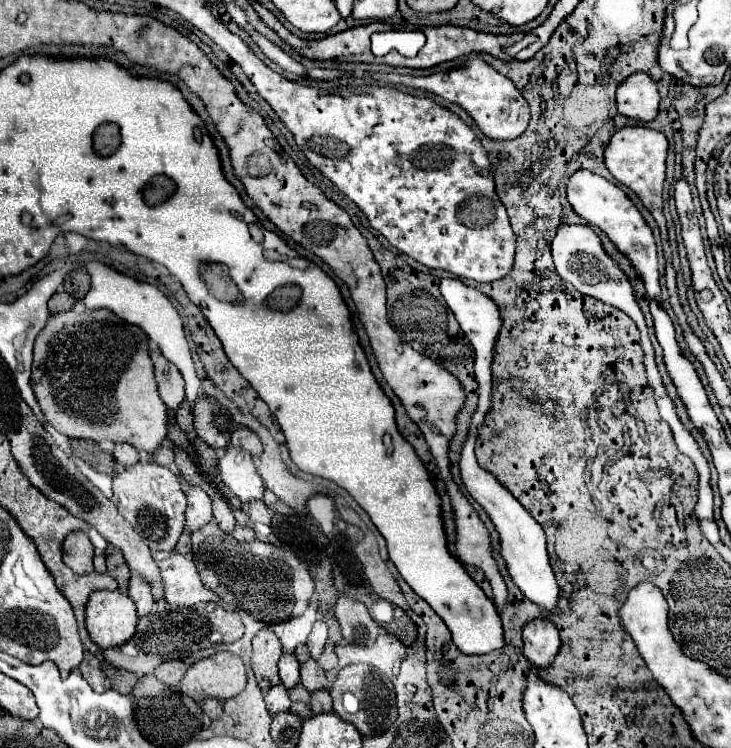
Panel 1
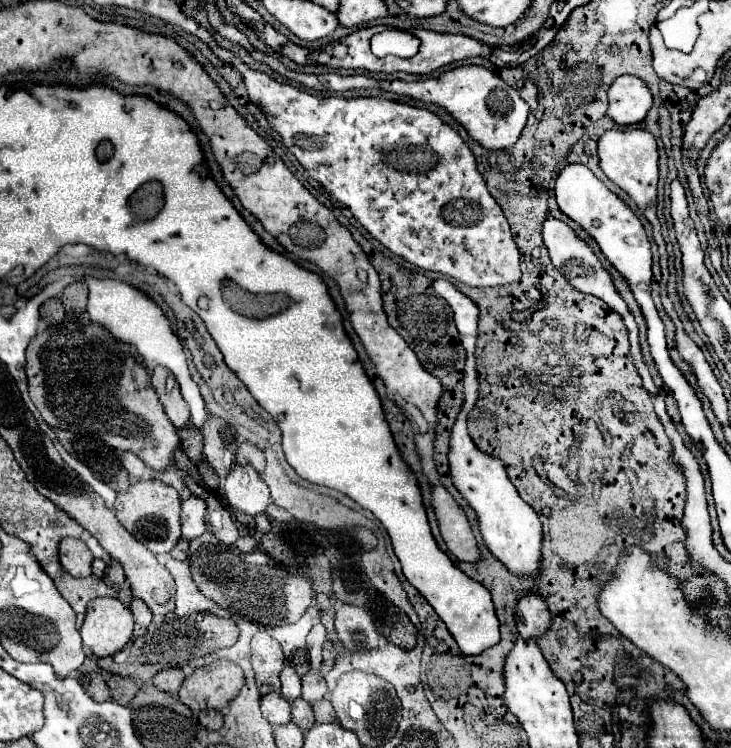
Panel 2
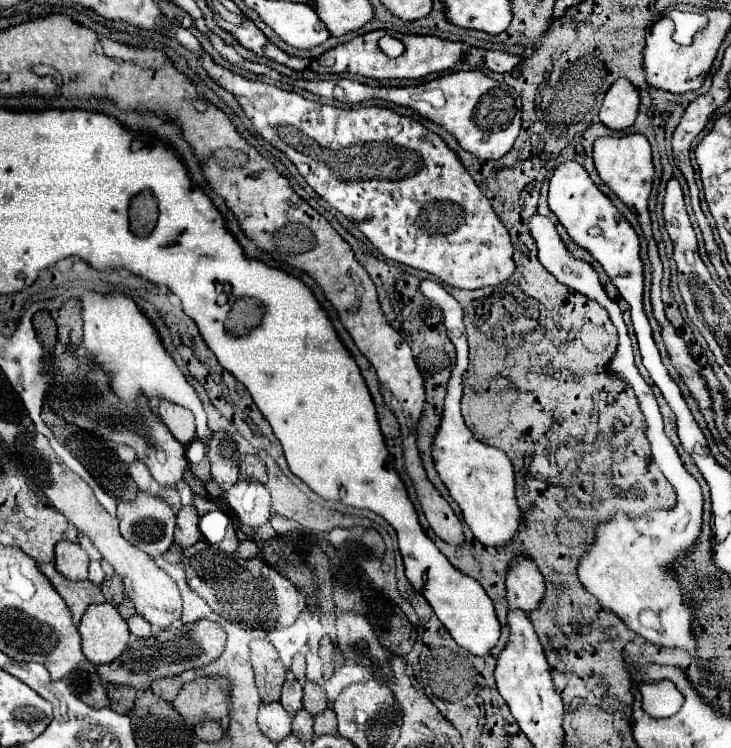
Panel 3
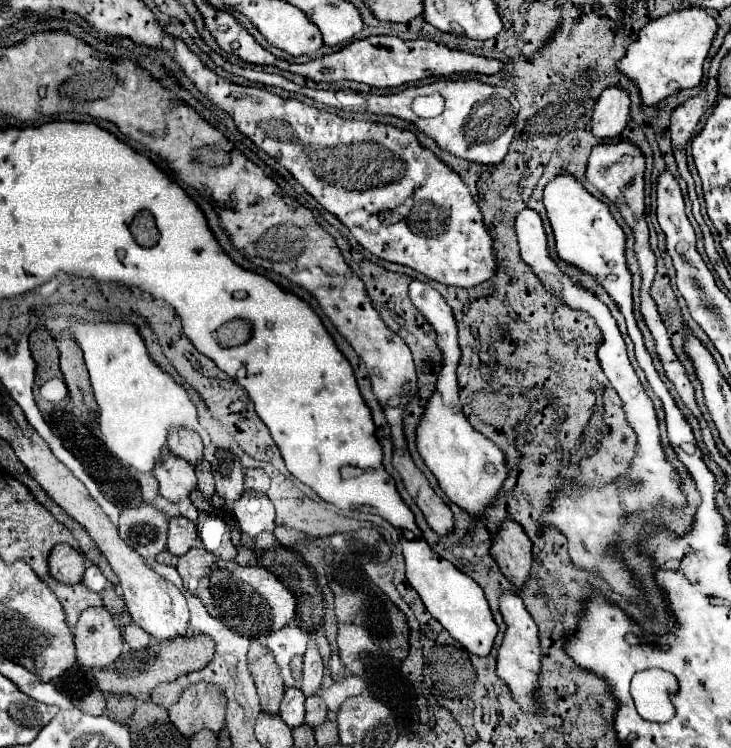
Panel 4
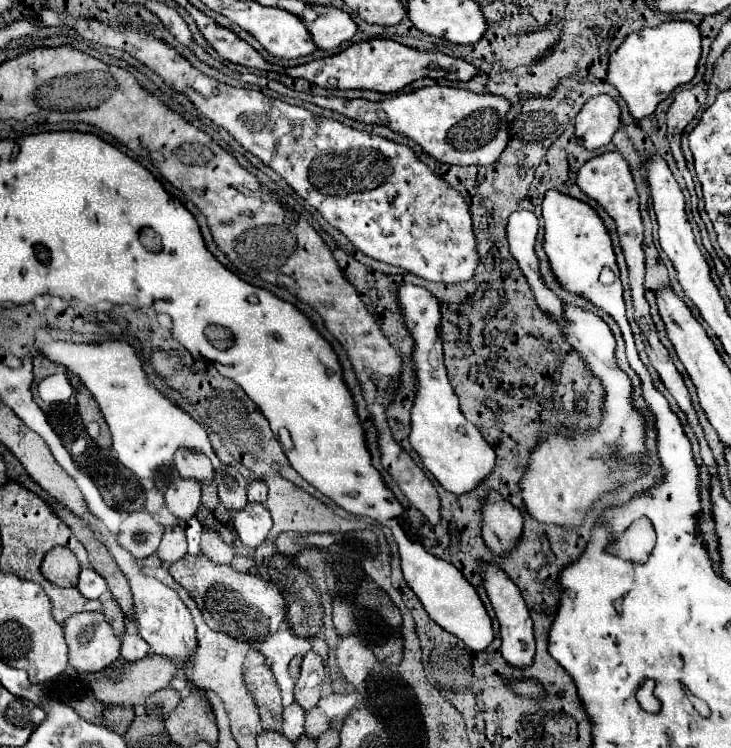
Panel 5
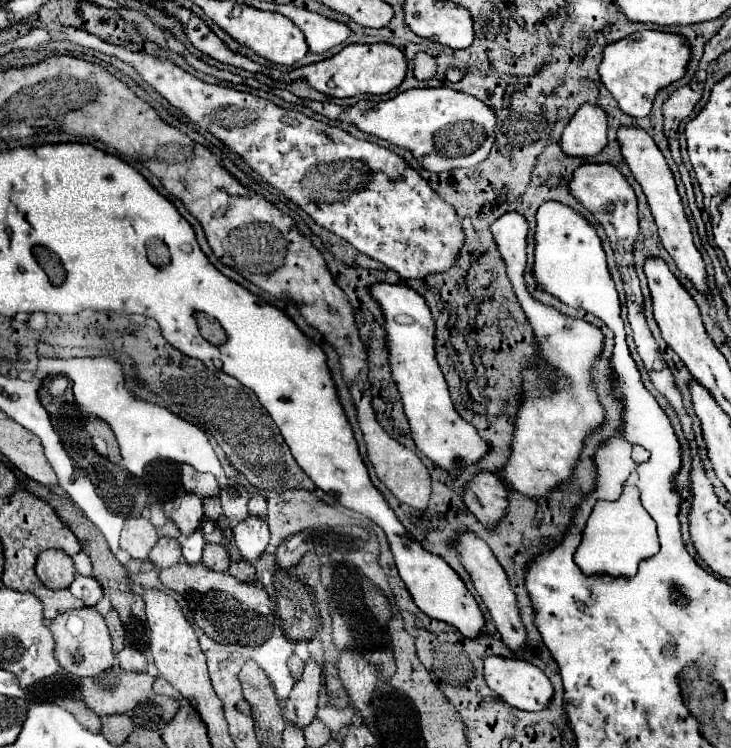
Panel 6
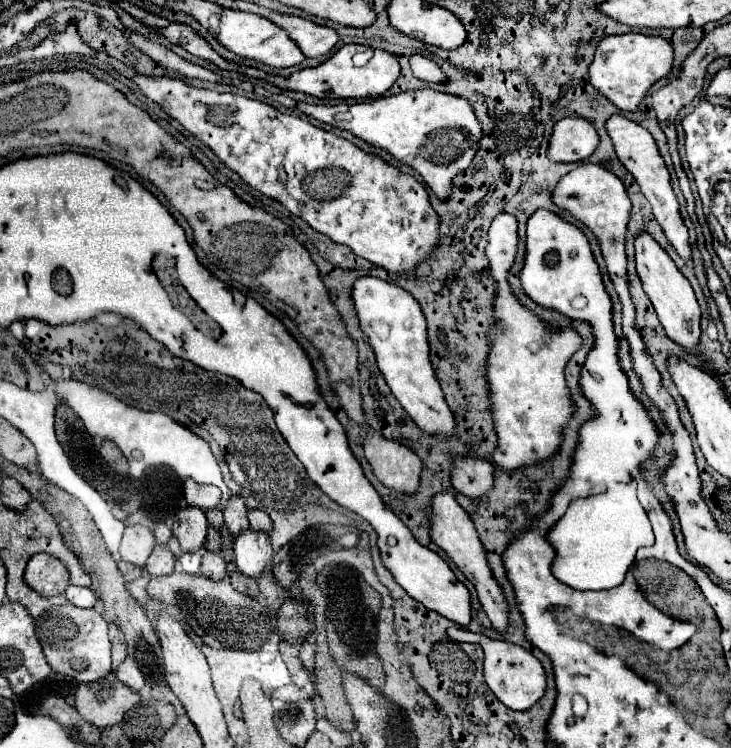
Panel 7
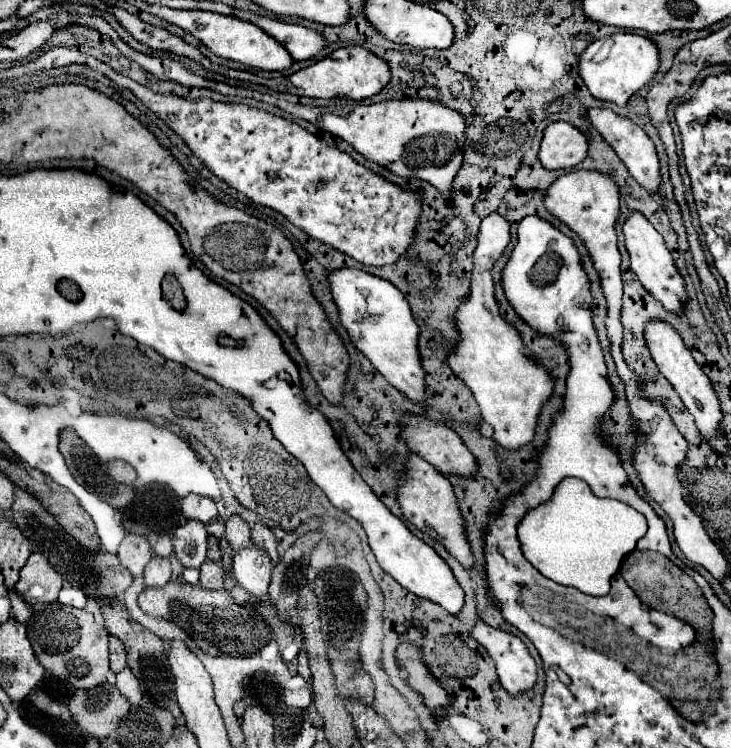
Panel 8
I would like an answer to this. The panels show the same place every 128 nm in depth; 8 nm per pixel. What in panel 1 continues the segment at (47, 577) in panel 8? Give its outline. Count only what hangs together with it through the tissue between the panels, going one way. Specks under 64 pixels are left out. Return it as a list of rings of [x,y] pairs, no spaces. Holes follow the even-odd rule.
[[[70,532],[64,540],[64,564],[72,568],[76,574],[90,574],[94,570],[92,564],[94,546],[86,532]]]

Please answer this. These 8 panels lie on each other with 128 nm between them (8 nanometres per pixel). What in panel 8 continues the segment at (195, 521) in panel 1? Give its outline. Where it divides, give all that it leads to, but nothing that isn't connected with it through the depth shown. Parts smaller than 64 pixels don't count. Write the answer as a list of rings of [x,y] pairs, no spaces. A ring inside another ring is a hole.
[[[154,556],[144,570],[144,580],[148,586],[164,586],[166,582],[170,582],[170,574],[172,574],[170,560]]]

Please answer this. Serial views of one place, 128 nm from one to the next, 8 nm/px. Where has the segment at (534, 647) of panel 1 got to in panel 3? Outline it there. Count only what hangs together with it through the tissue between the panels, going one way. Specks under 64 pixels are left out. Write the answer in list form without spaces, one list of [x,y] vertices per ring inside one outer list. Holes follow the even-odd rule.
[[[516,560],[506,576],[506,596],[510,610],[522,610],[530,614],[538,608],[544,588],[542,576],[532,560]]]

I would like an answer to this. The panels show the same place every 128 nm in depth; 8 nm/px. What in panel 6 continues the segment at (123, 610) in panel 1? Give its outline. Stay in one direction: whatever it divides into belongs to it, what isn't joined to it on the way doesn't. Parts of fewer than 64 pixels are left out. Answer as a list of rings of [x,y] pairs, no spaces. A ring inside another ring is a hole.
[[[80,608],[80,610],[64,612],[64,616],[58,616],[56,620],[50,622],[50,630],[56,640],[56,660],[60,660],[60,666],[68,674],[78,678],[98,676],[100,672],[112,666],[114,662],[112,640],[108,634],[108,626],[96,608]]]

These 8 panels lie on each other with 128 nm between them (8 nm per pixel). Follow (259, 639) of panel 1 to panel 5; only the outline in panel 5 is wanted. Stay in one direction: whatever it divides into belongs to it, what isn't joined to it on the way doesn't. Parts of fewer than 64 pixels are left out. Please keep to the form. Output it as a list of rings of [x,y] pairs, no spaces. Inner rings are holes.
[[[250,650],[244,662],[244,682],[252,692],[260,710],[262,728],[280,730],[282,724],[282,698],[280,686],[266,664],[266,658],[258,650]]]

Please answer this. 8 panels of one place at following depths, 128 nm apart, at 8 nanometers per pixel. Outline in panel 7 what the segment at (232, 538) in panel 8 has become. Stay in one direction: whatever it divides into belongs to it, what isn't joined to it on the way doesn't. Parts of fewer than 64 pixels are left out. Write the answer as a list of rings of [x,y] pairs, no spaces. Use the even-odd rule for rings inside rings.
[[[230,496],[226,500],[226,506],[224,506],[224,522],[228,526],[228,530],[236,536],[240,534],[244,528],[248,528],[248,518],[246,518],[246,504],[244,504],[244,498],[242,496]]]

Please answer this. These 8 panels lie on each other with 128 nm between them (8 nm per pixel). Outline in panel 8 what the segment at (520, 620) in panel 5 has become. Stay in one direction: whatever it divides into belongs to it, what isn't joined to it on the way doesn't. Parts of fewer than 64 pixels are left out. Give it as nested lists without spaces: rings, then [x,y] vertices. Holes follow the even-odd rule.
[[[412,454],[410,462],[406,466],[406,476],[400,480],[398,502],[400,502],[402,514],[406,516],[406,520],[410,520],[418,530],[422,530],[422,532],[430,534],[434,540],[438,540],[466,570],[472,570],[474,556],[472,556],[470,542],[466,538],[464,516],[458,508],[456,494],[446,476],[440,476],[440,472],[432,470],[432,464],[418,458],[416,454]]]

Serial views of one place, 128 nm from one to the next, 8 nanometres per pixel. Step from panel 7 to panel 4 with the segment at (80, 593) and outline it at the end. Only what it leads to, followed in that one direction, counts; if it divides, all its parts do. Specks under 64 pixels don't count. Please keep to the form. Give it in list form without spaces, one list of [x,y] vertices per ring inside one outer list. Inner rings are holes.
[[[92,564],[92,566],[86,568],[86,574],[84,574],[82,584],[88,586],[90,590],[94,590],[94,592],[102,592],[102,588],[106,586],[106,578],[104,578],[104,574],[98,570],[98,566]]]

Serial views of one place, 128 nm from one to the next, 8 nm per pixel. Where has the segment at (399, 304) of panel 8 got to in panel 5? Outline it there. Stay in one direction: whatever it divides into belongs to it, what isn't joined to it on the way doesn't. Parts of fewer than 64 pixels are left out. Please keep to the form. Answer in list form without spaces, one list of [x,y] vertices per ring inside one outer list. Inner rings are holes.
[[[406,284],[398,290],[398,300],[408,330],[414,338],[414,362],[418,376],[416,400],[412,406],[410,444],[418,452],[422,464],[434,474],[444,490],[458,496],[468,494],[494,472],[496,454],[492,446],[482,438],[480,430],[464,418],[458,406],[458,396],[450,386],[444,366],[444,350],[440,338],[440,304],[436,296],[422,286]]]

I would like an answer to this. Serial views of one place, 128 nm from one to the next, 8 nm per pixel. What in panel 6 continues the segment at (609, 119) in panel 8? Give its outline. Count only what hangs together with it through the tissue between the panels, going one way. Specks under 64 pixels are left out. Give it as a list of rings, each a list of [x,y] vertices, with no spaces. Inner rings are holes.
[[[620,128],[618,130],[618,142],[622,148],[622,156],[626,158],[634,178],[640,182],[646,198],[648,198],[648,206],[654,214],[656,226],[658,226],[658,236],[662,246],[666,248],[666,252],[672,256],[672,260],[676,262],[678,270],[692,282],[692,286],[710,300],[710,290],[708,290],[708,276],[706,276],[706,268],[704,268],[704,260],[702,254],[698,252],[698,248],[692,242],[692,232],[690,232],[690,222],[684,214],[684,206],[674,182],[674,176],[666,164],[666,158],[662,156],[662,152],[658,150],[658,146],[654,144],[654,140],[648,136],[648,132],[644,132],[642,128]]]

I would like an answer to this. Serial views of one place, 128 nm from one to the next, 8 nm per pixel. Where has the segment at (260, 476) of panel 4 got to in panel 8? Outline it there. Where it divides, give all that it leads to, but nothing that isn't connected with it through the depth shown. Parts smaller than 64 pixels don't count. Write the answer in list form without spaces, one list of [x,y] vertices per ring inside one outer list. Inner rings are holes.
[[[256,522],[254,528],[252,528],[252,542],[260,548],[264,548],[272,562],[278,560],[278,552],[276,552],[276,538],[274,538],[274,532],[264,524],[264,522]]]

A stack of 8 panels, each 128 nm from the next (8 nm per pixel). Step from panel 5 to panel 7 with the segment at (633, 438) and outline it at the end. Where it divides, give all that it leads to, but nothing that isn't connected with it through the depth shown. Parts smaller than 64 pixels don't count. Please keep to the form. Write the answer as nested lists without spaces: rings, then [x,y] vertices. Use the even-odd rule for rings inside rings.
[[[500,212],[492,220],[486,248],[492,276],[498,282],[494,298],[496,326],[488,336],[492,340],[492,354],[488,356],[486,376],[490,382],[490,402],[498,432],[498,448],[492,454],[492,462],[504,472],[548,462],[560,448],[564,428],[574,414],[574,400],[564,378],[564,368],[572,354],[582,346],[582,338],[576,330],[552,330],[544,320],[518,302],[508,282],[516,252],[518,220],[508,212]]]

